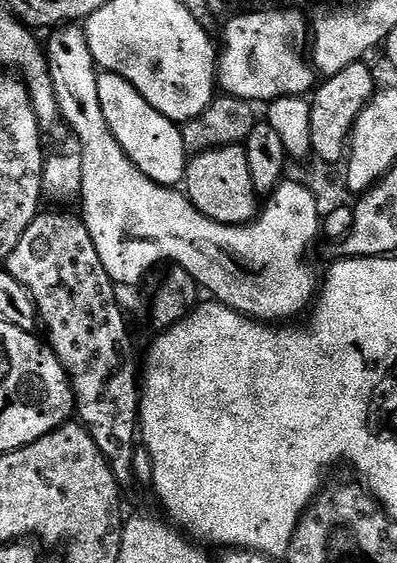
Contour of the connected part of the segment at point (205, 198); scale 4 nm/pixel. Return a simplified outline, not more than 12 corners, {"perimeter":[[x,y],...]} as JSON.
{"perimeter":[[246,146],[191,155],[185,194],[234,227],[261,210]]}

